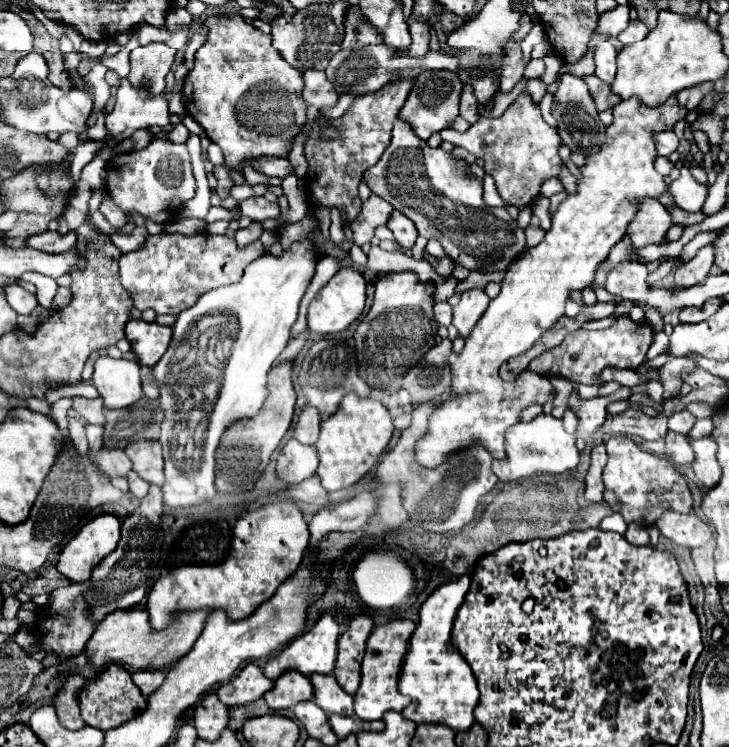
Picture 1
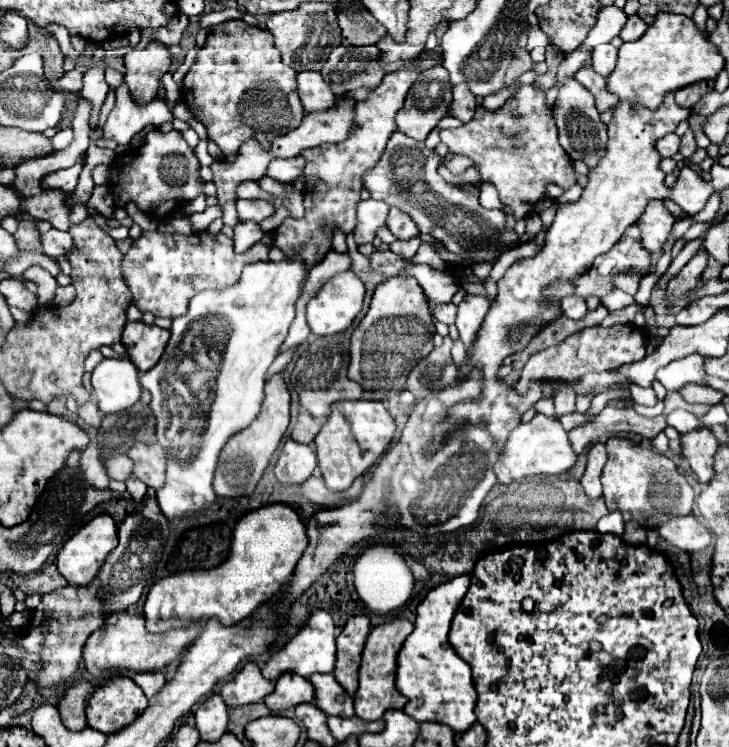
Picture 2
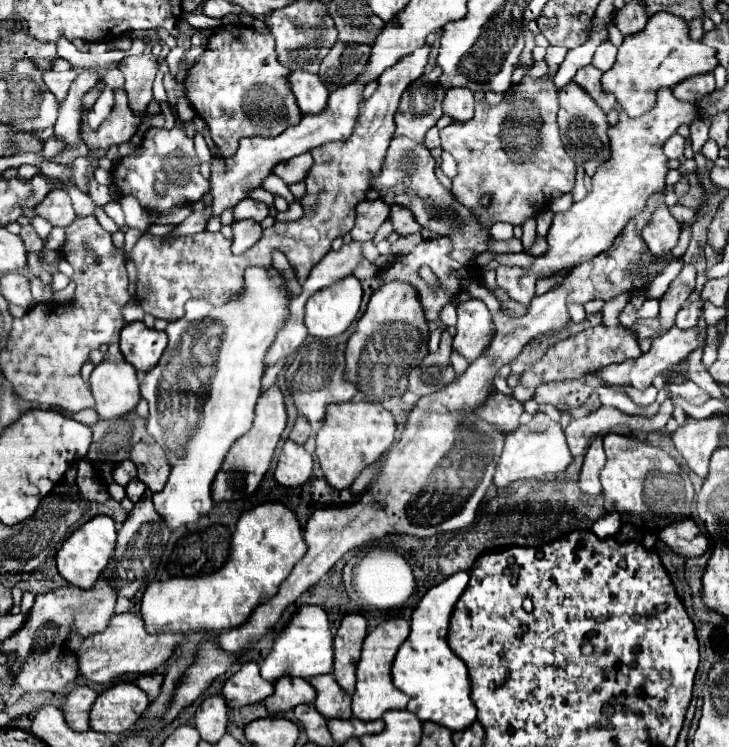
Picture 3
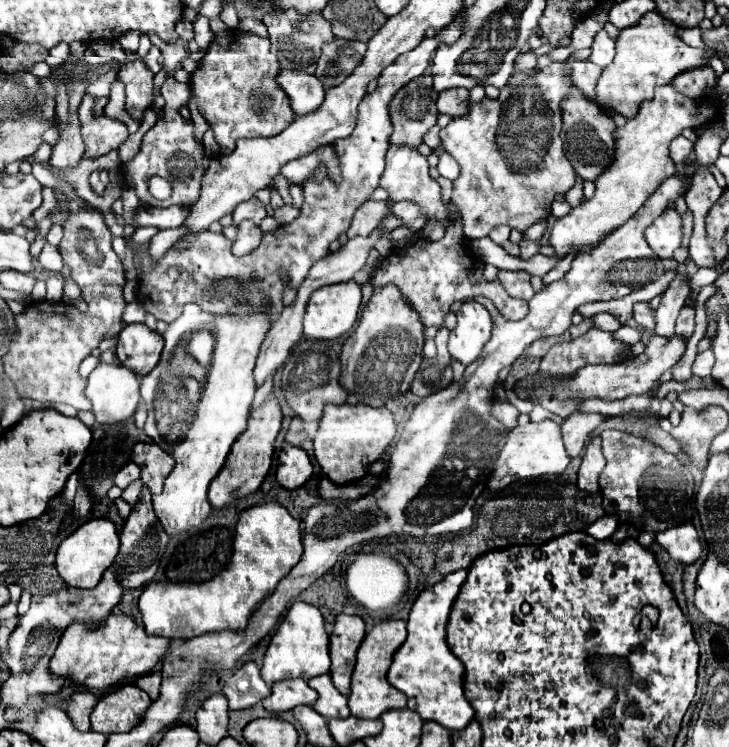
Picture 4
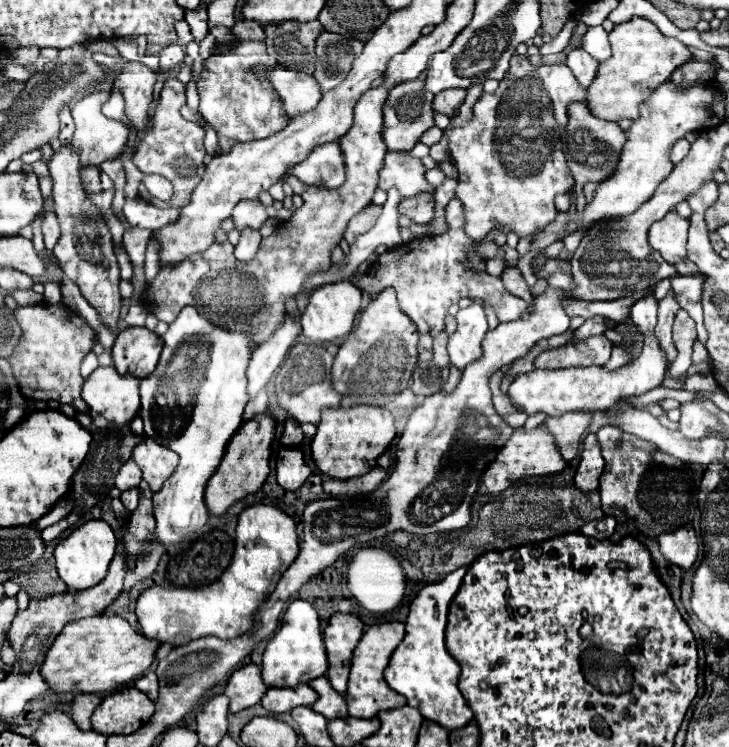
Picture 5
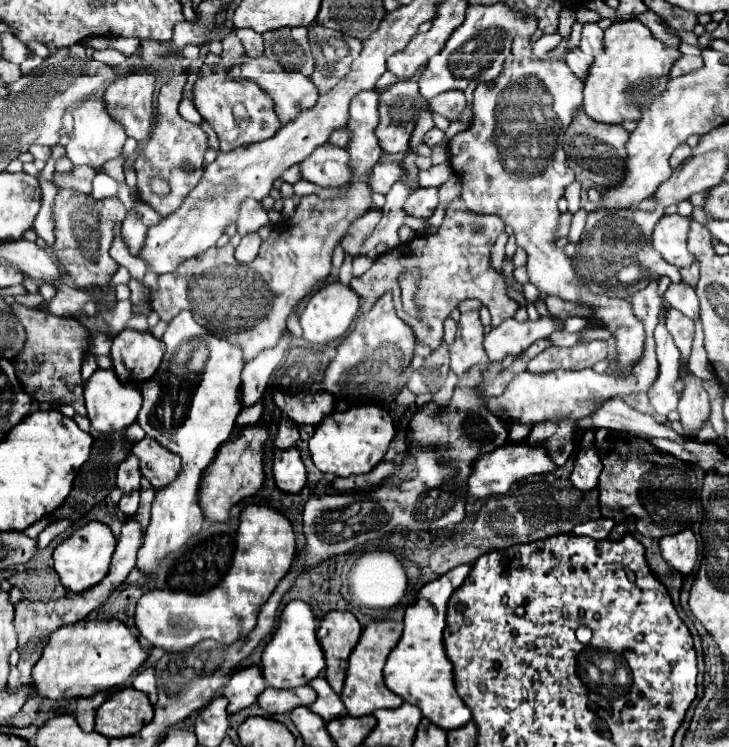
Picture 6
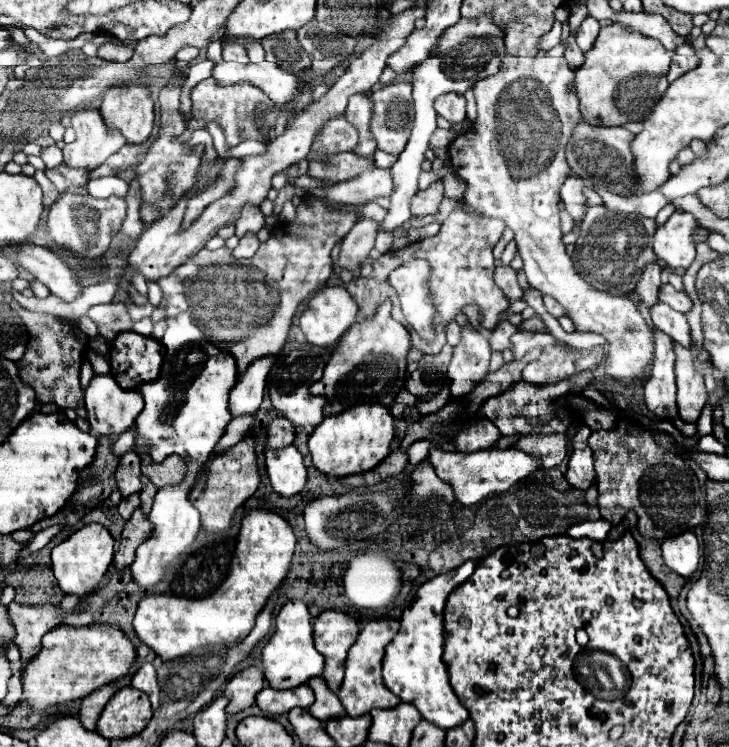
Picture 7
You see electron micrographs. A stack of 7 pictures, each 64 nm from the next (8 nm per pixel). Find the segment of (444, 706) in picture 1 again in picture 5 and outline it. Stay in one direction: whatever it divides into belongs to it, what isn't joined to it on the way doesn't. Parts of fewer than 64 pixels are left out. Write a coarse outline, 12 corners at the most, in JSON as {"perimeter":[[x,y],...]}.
{"perimeter":[[466,568],[424,586],[384,672],[426,720],[464,728],[472,710],[444,644]]}

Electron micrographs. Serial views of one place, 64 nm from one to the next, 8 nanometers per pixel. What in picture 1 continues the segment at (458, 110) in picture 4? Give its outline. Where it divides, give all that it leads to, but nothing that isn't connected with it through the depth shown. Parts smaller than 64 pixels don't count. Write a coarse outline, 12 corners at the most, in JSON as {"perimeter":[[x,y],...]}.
{"perimeter":[[470,84],[460,98],[460,116],[470,124],[478,120],[478,100]]}

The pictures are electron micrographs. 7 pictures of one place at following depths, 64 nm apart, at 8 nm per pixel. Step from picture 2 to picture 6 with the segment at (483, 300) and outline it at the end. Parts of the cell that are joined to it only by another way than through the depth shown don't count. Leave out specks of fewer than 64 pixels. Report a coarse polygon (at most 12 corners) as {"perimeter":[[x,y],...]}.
{"perimeter":[[478,310],[460,314],[450,370],[462,376],[484,364]]}

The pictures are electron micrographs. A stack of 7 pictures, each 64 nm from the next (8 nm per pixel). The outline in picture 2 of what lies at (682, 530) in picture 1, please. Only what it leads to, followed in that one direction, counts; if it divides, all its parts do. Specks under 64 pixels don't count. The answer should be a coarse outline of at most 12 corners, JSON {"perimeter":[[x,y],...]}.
{"perimeter":[[692,514],[670,518],[658,534],[688,552],[706,548],[710,530]]}

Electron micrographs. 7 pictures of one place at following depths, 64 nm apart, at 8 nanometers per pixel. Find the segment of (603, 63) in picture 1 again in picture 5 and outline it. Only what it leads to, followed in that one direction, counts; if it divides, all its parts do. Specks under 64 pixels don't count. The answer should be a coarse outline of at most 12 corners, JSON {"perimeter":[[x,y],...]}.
{"perimeter":[[602,26],[588,28],[584,50],[604,62],[612,50]]}

